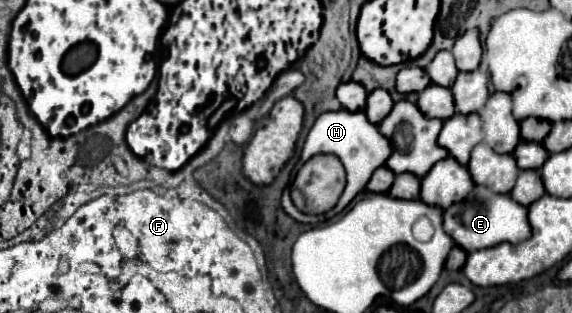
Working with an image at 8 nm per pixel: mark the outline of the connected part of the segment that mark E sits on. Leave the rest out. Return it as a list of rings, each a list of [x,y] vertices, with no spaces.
[[[474,188],[468,198],[444,210],[444,232],[466,252],[498,246],[500,242],[524,242],[528,238],[528,208],[512,202],[510,194],[492,194],[488,188]]]

